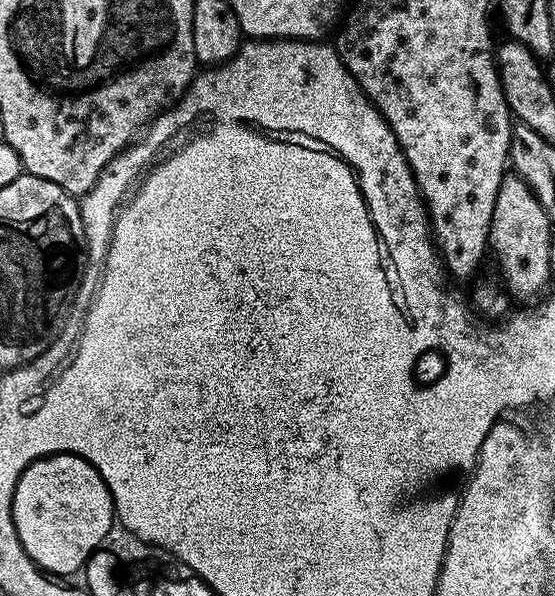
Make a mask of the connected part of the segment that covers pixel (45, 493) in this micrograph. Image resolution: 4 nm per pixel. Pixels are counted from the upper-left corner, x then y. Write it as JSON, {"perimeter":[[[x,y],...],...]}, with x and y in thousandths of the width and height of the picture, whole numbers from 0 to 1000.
{"perimeter":[[[106,758],[88,775],[72,775],[72,782],[58,782],[50,795],[43,795],[43,809],[36,809],[36,829],[29,829],[29,883],[36,883],[34,903],[43,904],[40,916],[58,923],[58,936],[72,936],[79,950],[94,950],[94,956],[151,956],[160,948],[166,928],[177,919],[187,889],[195,889],[195,871],[204,866],[195,856],[195,829],[187,829],[187,815],[180,815],[180,802],[159,789],[162,777],[142,760]]]}

